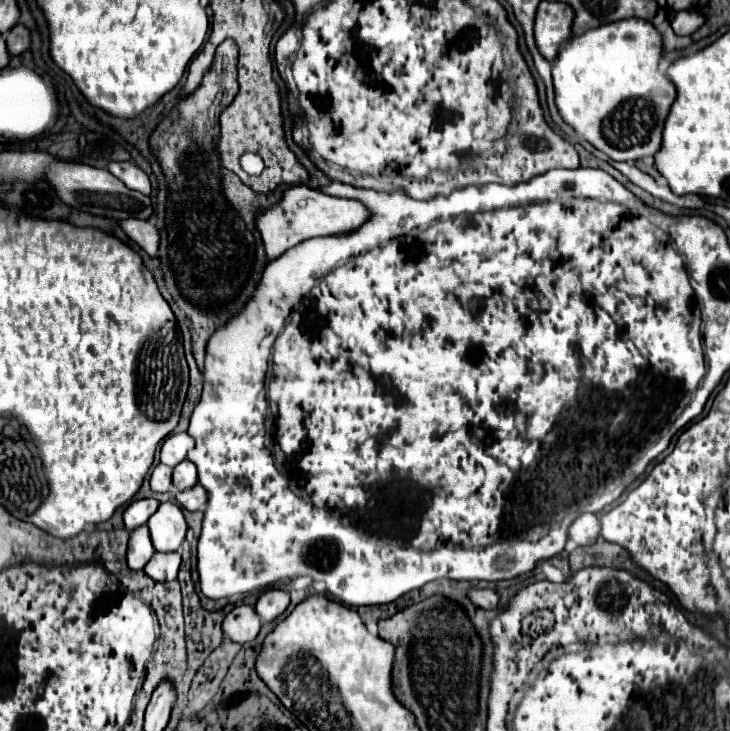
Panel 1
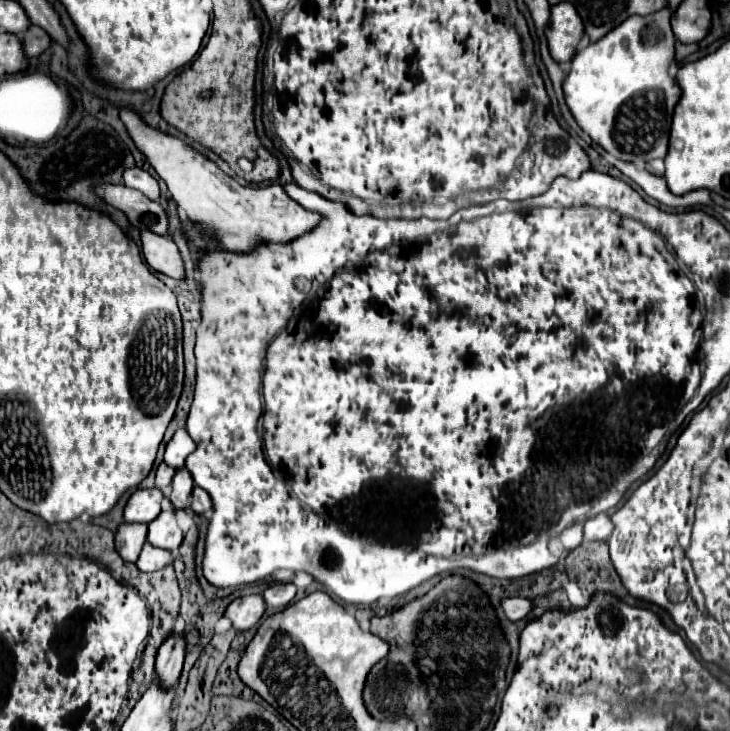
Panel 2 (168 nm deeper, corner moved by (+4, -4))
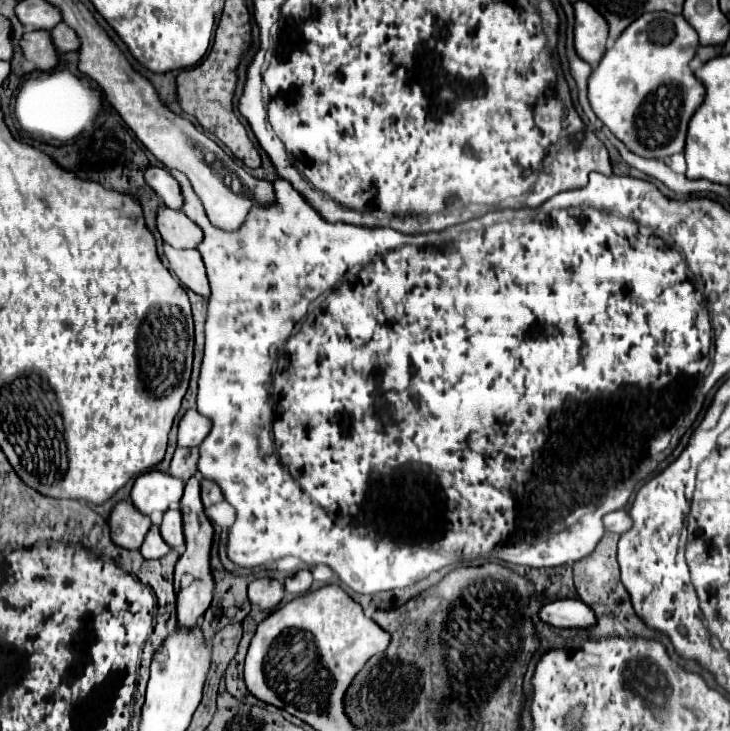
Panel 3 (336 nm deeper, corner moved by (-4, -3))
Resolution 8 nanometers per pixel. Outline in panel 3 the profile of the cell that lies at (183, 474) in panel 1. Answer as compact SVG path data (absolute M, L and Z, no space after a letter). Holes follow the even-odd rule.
M191 477L185 483L185 493L181 497L183 531L187 539L187 551L181 555L175 567L175 593L177 593L177 627L195 629L199 617L207 611L213 597L213 577L209 571L209 549L213 541L213 527L203 513L203 503L199 497L199 479Z

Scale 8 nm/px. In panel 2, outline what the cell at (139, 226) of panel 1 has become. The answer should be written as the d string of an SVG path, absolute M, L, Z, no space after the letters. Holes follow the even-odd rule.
M145 230L141 234L141 242L143 242L143 256L153 270L167 274L175 280L185 278L185 266L183 266L179 248L171 238Z

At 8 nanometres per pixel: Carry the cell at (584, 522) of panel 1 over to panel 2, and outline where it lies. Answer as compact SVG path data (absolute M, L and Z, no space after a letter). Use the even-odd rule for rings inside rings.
M605 512L585 522L585 540L607 540L611 532L613 532L613 522Z

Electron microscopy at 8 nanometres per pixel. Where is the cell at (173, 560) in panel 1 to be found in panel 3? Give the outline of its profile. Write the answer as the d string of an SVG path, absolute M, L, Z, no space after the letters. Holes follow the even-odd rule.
M153 525L151 531L147 533L143 545L141 545L141 555L143 555L145 559L161 559L161 557L165 557L169 551L171 551L171 547L169 547L169 545L163 541L163 537L159 535L159 527Z

